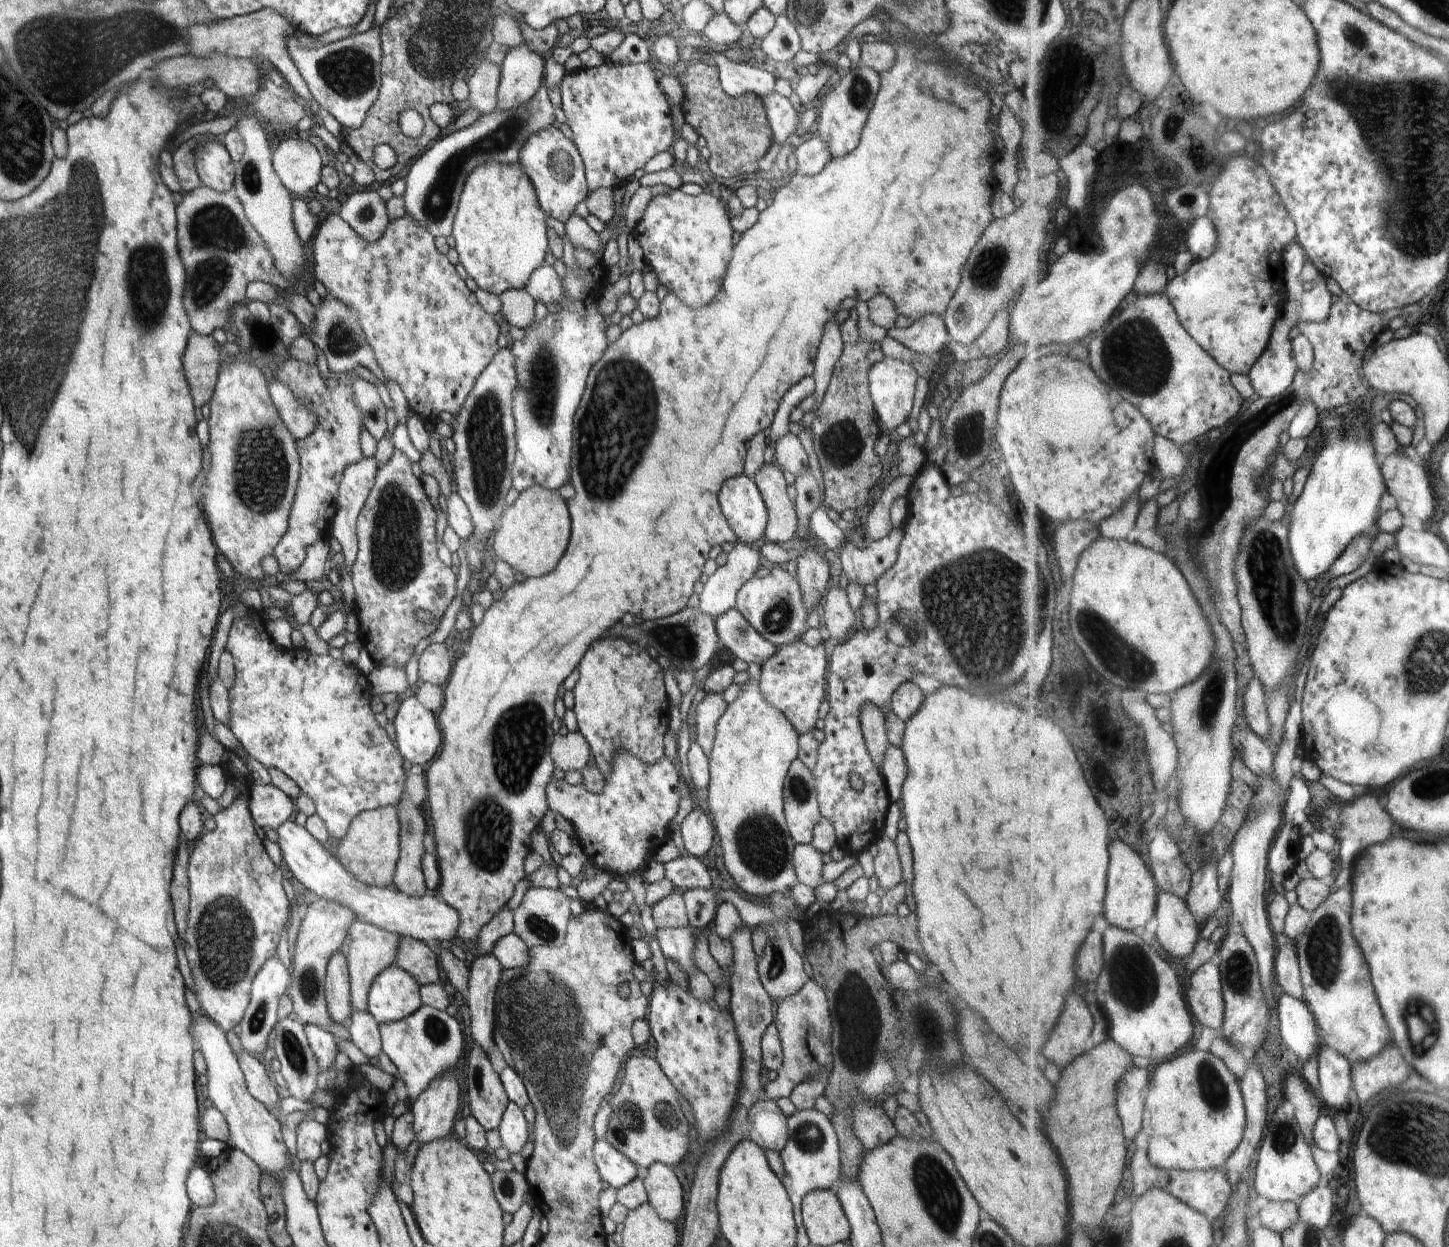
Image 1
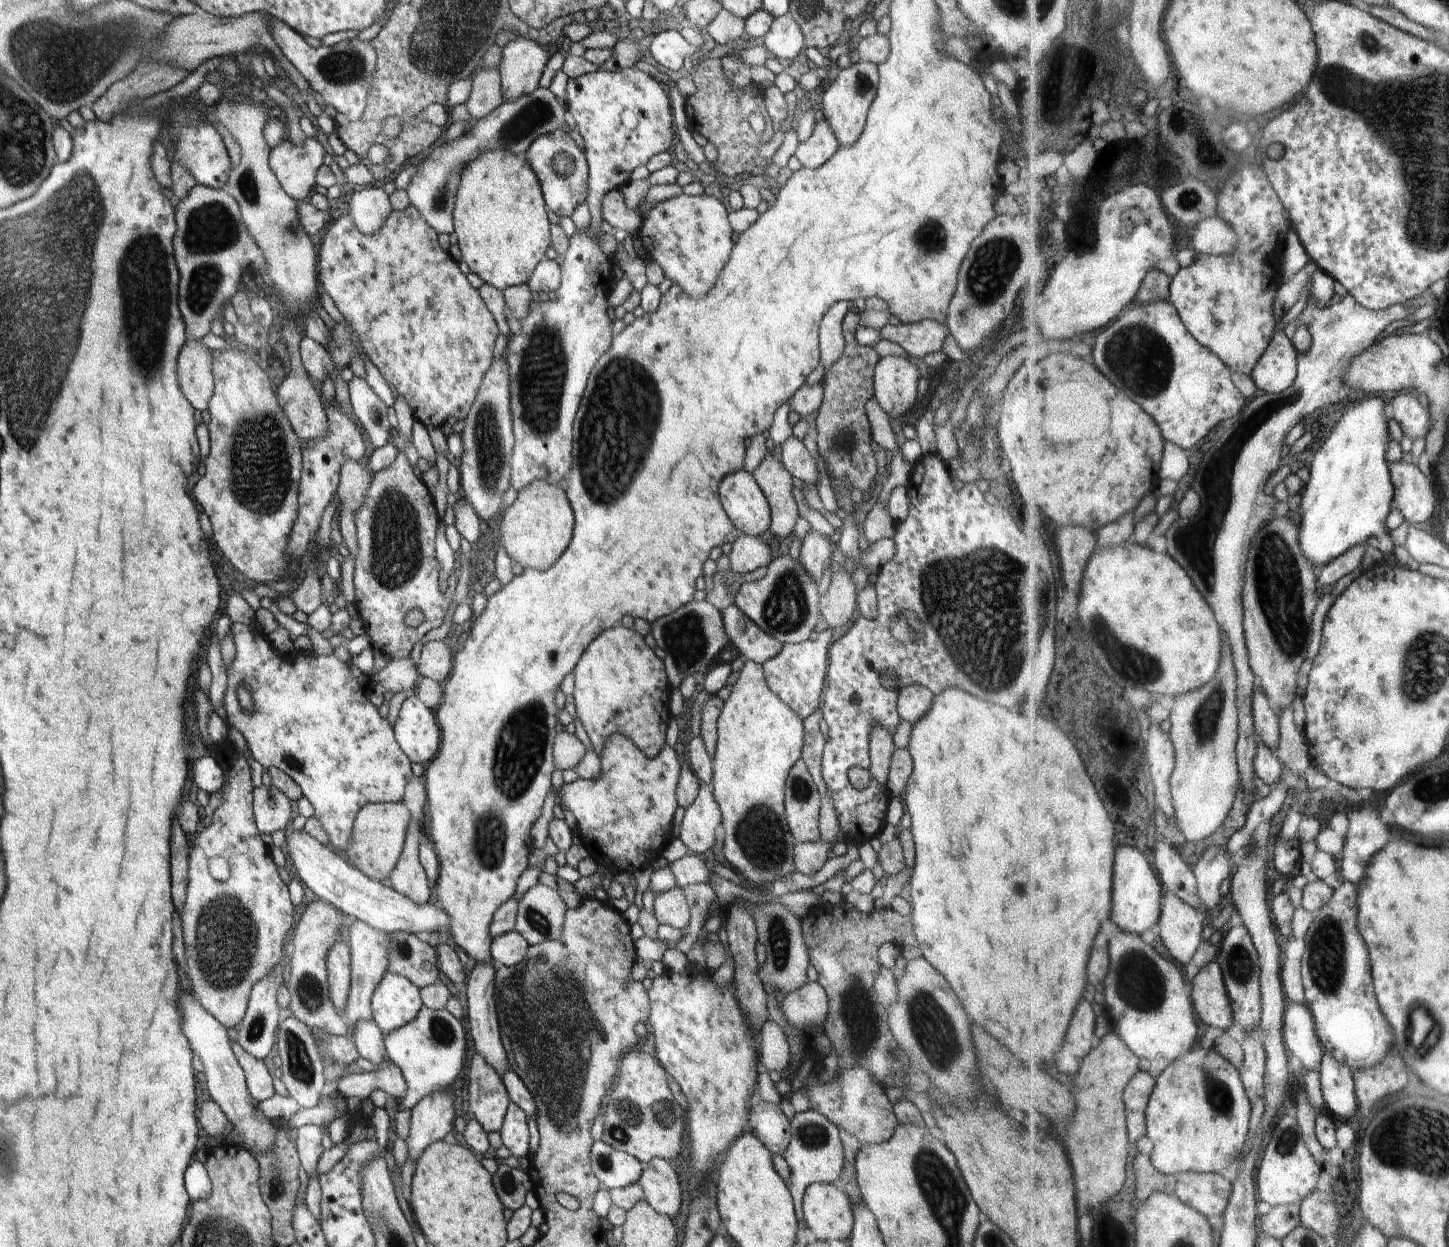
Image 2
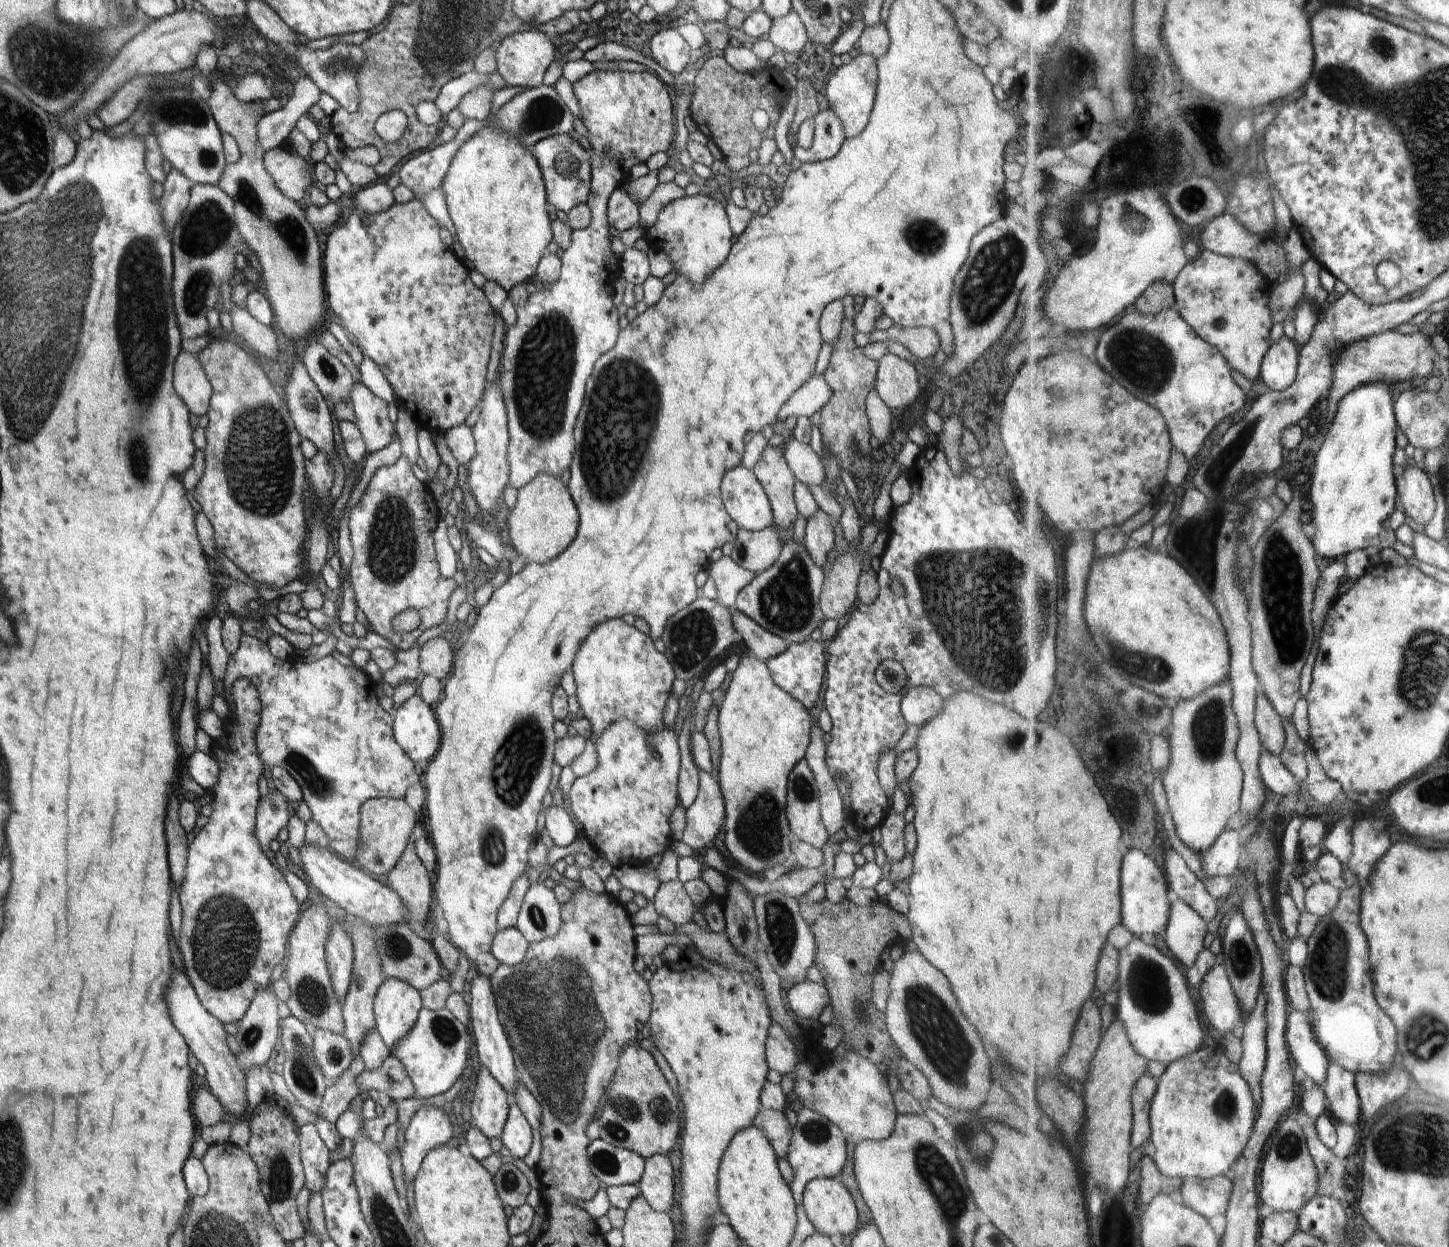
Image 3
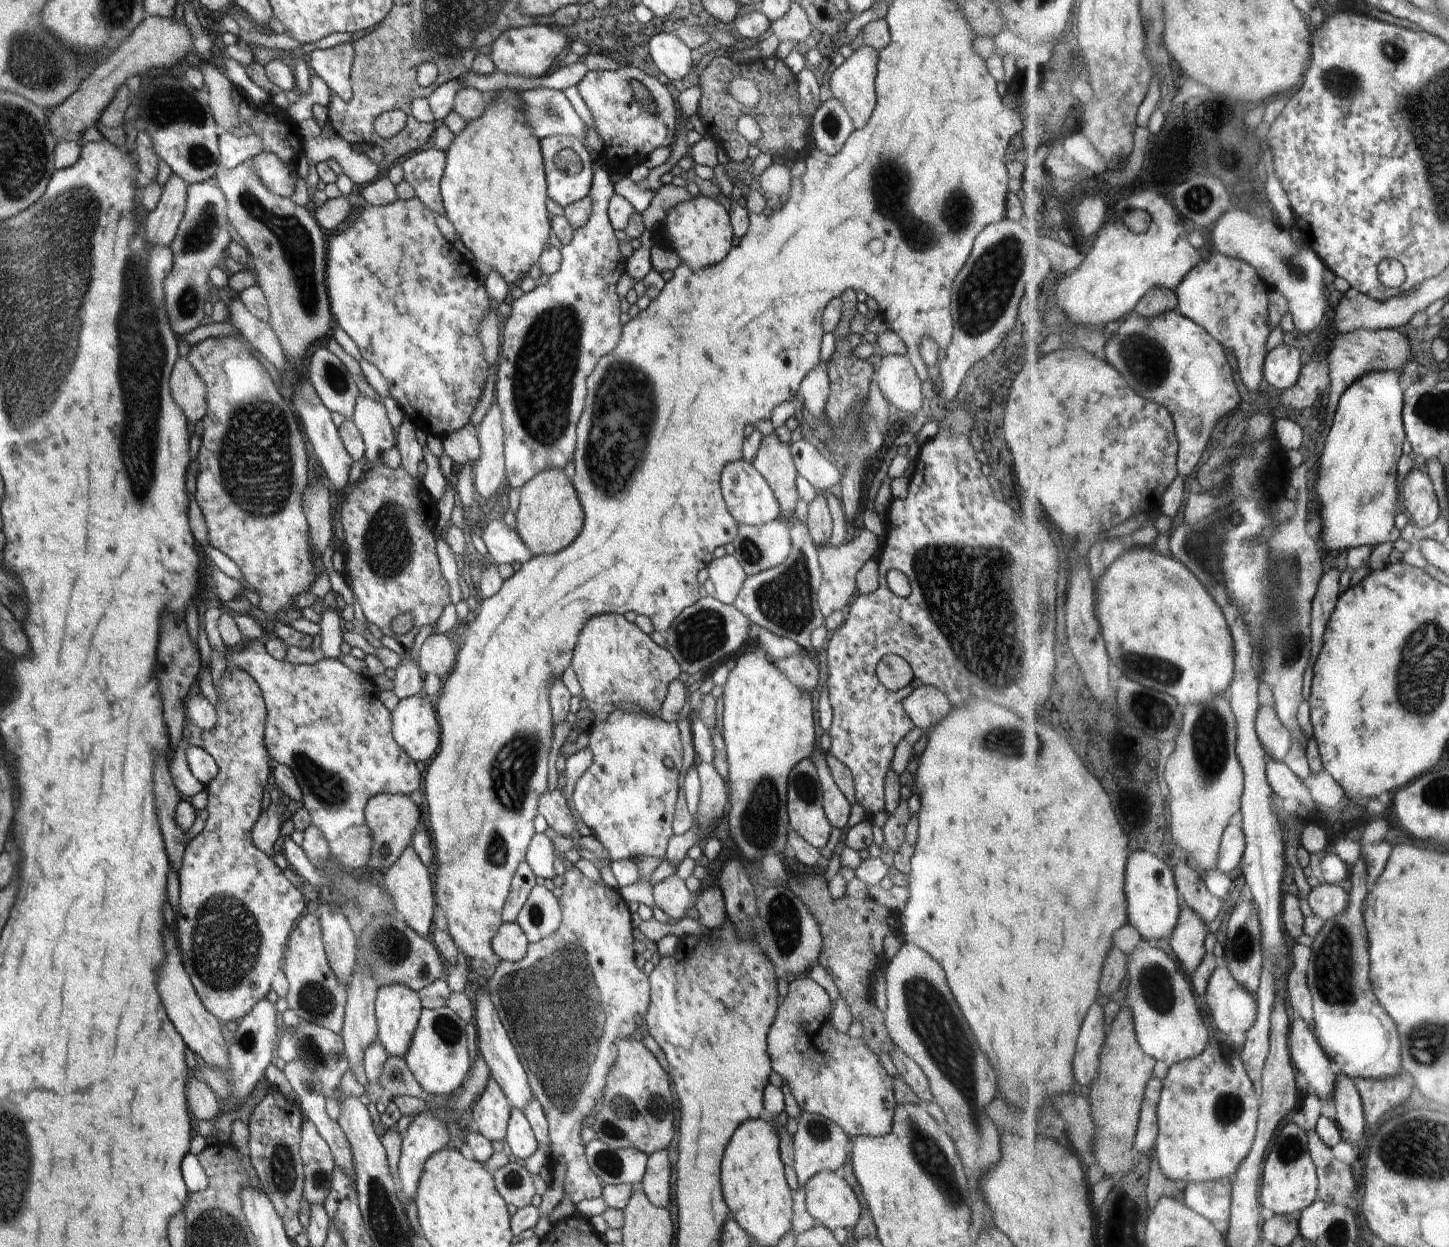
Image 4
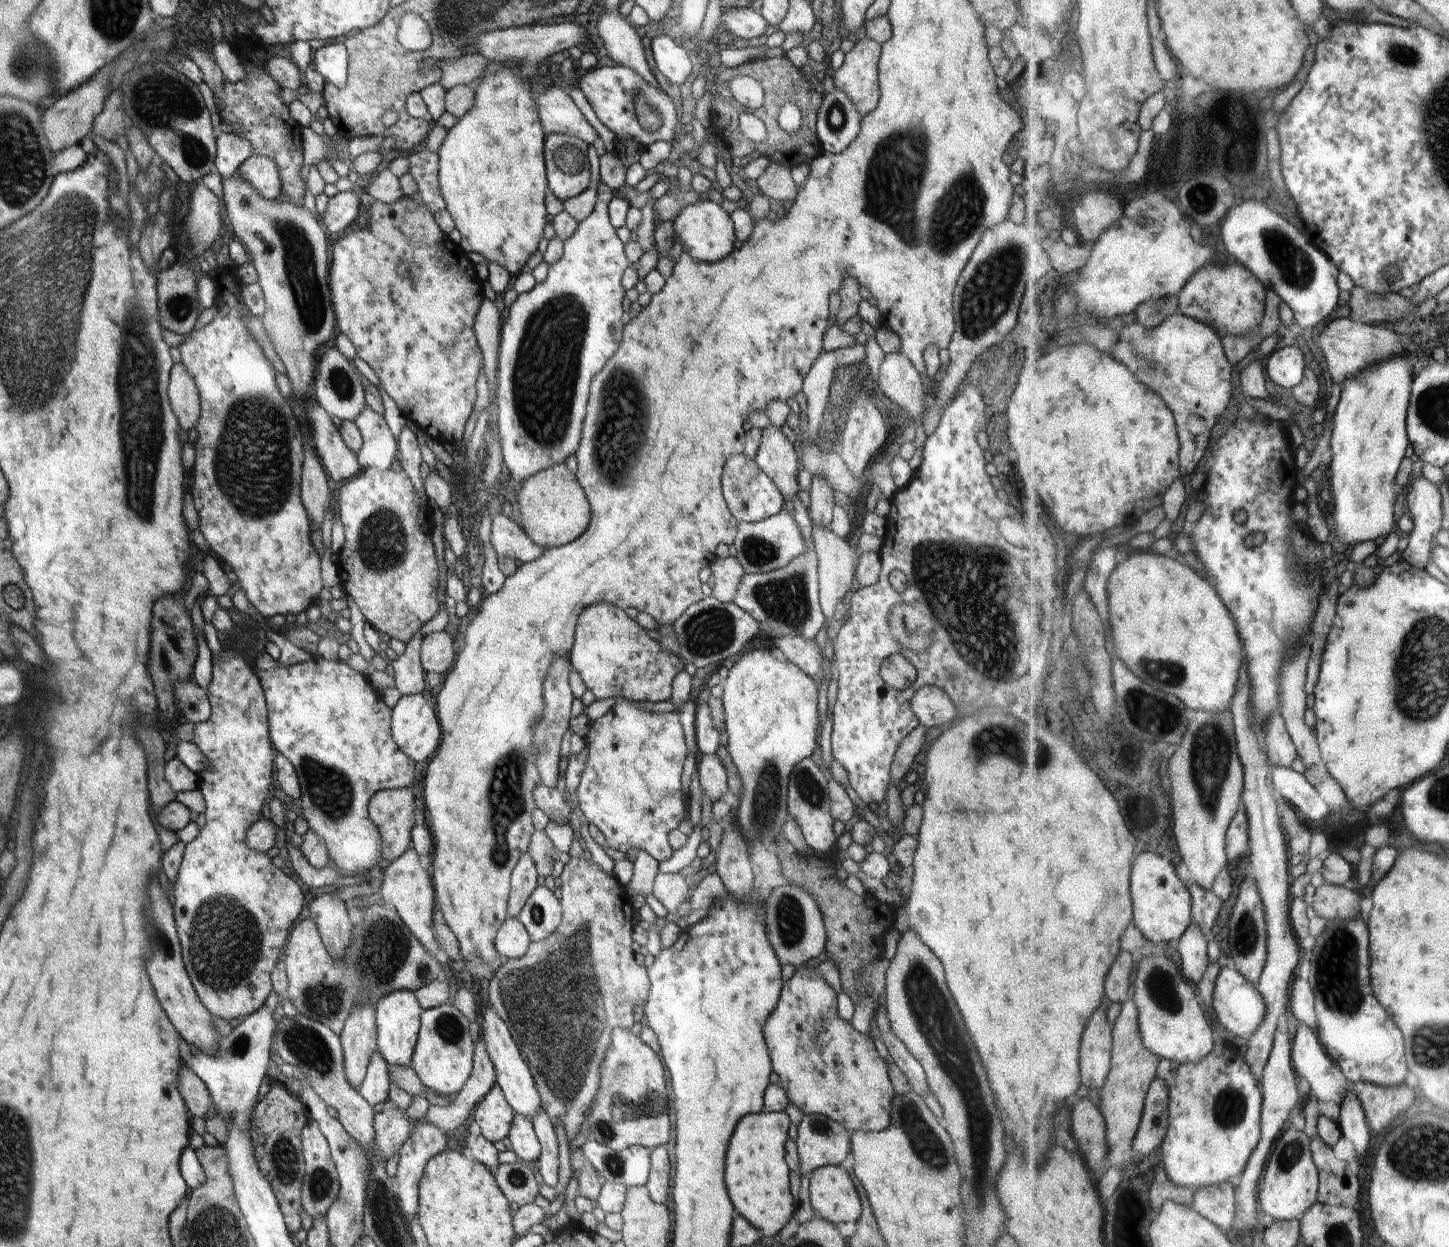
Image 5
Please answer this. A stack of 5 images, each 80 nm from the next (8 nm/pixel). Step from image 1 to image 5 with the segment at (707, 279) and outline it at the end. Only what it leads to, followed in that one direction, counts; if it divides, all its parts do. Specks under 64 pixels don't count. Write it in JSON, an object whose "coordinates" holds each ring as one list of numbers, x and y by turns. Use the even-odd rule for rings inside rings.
{"coordinates":[[700,199,694,204,684,206,673,220,674,238,682,244,683,250,695,260,713,263,726,258,734,250,735,228,731,216,713,201]]}

